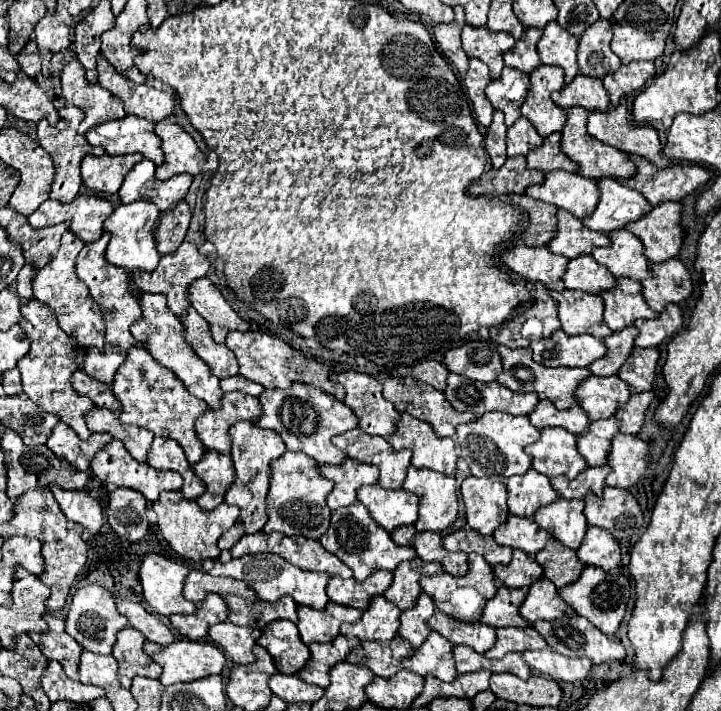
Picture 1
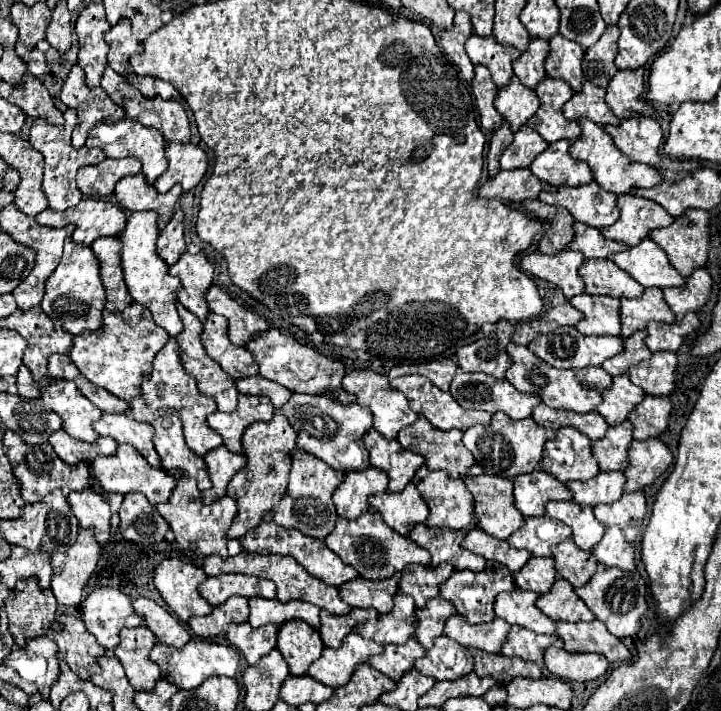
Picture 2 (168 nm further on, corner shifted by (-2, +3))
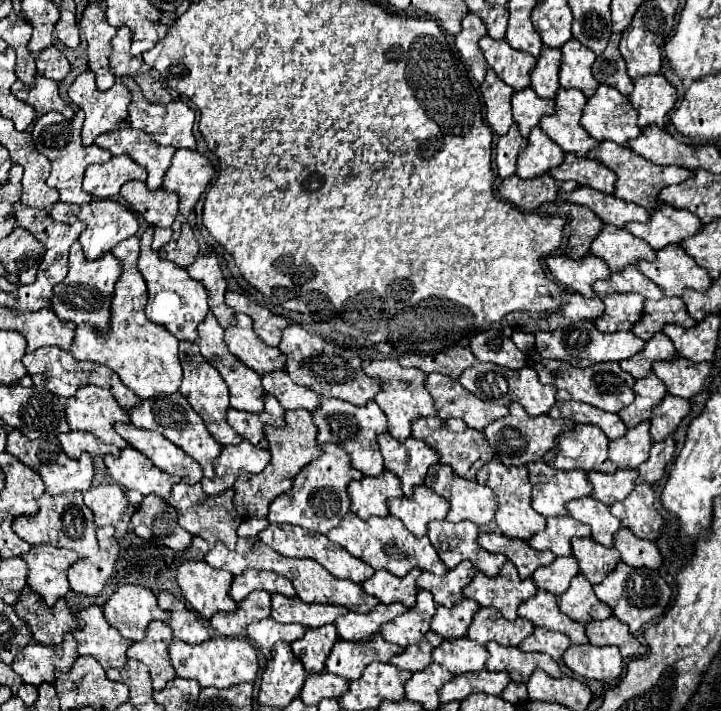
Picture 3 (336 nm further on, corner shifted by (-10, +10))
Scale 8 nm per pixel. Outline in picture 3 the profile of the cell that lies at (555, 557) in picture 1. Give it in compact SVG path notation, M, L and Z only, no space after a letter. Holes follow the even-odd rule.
M589 536L573 538L571 546L573 546L573 556L579 562L581 574L591 584L599 584L619 562L619 552L615 552L615 548L605 548Z

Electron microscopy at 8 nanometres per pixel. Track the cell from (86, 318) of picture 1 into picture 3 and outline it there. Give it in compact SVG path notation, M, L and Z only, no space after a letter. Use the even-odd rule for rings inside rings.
M75 242L71 246L71 254L69 254L69 274L63 282L59 282L53 288L53 296L51 296L51 308L57 312L57 316L61 320L71 320L75 324L91 324L97 330L105 330L107 328L107 320L109 320L109 304L111 304L111 296L113 296L113 286L117 282L121 274L121 264L119 260L107 252L97 260L87 260L83 256L81 244Z

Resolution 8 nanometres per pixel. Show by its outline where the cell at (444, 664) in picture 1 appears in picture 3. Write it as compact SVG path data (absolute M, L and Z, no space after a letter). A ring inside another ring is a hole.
M465 636L445 640L441 646L433 650L433 662L445 666L455 676L483 670L487 656L489 652L485 646L475 644Z

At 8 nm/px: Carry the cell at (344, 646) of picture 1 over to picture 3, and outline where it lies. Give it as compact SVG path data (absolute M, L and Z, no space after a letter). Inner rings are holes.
M375 634L371 640L367 642L347 642L347 640L337 640L337 644L333 646L325 668L331 674L343 676L347 680L357 680L365 666L381 660L381 662L389 662L391 656L397 656L403 648L389 644L387 640L383 640L381 634Z

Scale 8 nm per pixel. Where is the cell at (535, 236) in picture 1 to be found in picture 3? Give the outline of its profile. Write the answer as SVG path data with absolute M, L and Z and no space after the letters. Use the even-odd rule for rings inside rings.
M547 202L539 208L539 212L563 214L571 226L571 236L565 246L565 254L569 258L583 258L589 254L591 240L599 234L603 222L585 206L575 206L567 202Z

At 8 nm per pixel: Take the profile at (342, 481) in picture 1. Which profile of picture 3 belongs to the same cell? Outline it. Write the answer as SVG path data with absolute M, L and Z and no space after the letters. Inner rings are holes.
M381 472L379 476L363 476L349 484L347 494L351 498L351 512L367 520L371 516L387 516L387 500L403 496L399 478L393 472Z

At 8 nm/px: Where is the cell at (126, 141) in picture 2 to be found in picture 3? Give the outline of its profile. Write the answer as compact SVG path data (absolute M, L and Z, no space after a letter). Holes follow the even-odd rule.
M123 128L123 130L113 130L105 132L99 138L95 138L95 144L109 150L113 156L119 154L129 154L137 164L147 168L147 188L157 190L161 188L161 180L165 172L171 166L175 148L171 146L155 146L153 138L135 128Z

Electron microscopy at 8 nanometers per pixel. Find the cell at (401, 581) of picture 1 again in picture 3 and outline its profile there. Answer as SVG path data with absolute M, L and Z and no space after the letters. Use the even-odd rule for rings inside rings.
M463 560L463 564L455 566L443 576L435 576L423 570L421 576L417 578L417 588L429 590L437 604L451 606L455 604L455 600L463 600L463 588L469 584L471 572L475 572L475 566L467 560Z

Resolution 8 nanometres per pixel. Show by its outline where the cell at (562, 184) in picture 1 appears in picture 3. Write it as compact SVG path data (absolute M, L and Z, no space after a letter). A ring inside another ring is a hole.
M579 186L577 190L571 192L561 192L559 194L561 200L573 202L573 204L581 204L591 208L603 222L613 224L613 226L625 226L627 222L641 222L649 218L649 212L639 206L639 204L631 204L625 202L613 194L605 194L599 190L593 190L589 186Z

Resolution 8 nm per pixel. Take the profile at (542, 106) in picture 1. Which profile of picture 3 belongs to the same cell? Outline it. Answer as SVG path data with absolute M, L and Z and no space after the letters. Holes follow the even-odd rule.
M559 88L555 94L555 112L543 116L539 122L541 130L553 142L557 142L565 152L573 152L581 156L585 156L591 148L599 144L579 124L585 100L587 100L585 94L579 90Z

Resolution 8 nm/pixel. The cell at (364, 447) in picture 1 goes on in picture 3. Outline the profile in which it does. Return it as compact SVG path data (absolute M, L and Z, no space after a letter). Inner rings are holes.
M381 432L377 436L377 442L385 458L385 468L401 480L403 492L409 496L413 492L413 486L423 482L423 476L427 474L429 466L439 462L439 452L415 438L399 442L389 432Z

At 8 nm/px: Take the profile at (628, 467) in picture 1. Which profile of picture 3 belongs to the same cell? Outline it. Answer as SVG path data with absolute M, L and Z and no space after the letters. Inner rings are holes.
M671 436L661 442L653 442L649 458L637 468L639 476L636 484L659 482L665 476L665 470L673 462L673 458L675 458L675 440Z

